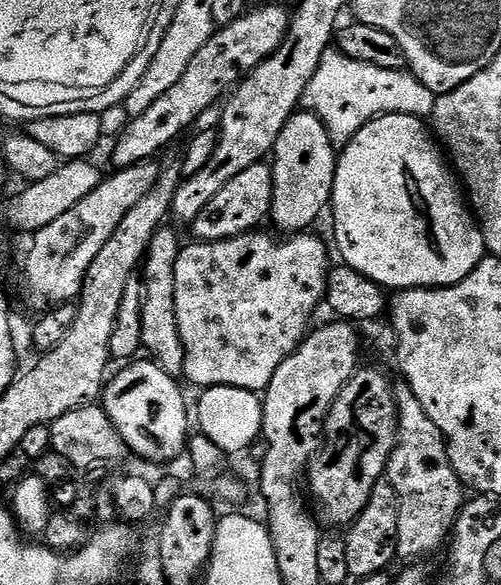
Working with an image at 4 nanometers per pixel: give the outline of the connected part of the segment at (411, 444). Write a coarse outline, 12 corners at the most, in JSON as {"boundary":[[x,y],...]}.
{"boundary":[[396,389],[396,553],[445,546],[466,502],[442,429]]}

